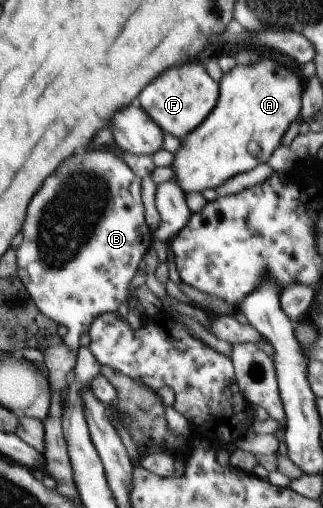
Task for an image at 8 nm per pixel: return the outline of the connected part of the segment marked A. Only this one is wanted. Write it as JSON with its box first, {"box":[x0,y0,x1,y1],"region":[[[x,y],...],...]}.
{"box":[171,53,306,194],"region":[[[264,53],[264,60],[258,64],[236,65],[226,72],[220,81],[221,95],[217,107],[210,113],[208,119],[201,124],[192,134],[181,140],[181,147],[176,152],[174,164],[171,168],[175,173],[175,180],[182,186],[186,194],[190,192],[204,192],[204,190],[216,189],[234,176],[254,170],[260,164],[266,164],[270,156],[281,146],[286,132],[298,120],[303,118],[303,96],[306,90],[306,78],[301,71],[293,72],[290,68],[280,65],[273,55]]]}

